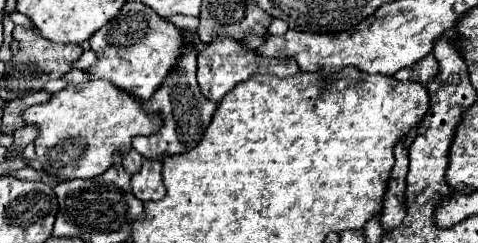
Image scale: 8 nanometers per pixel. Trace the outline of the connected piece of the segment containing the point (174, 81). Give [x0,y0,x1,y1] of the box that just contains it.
[134,38,218,160]

